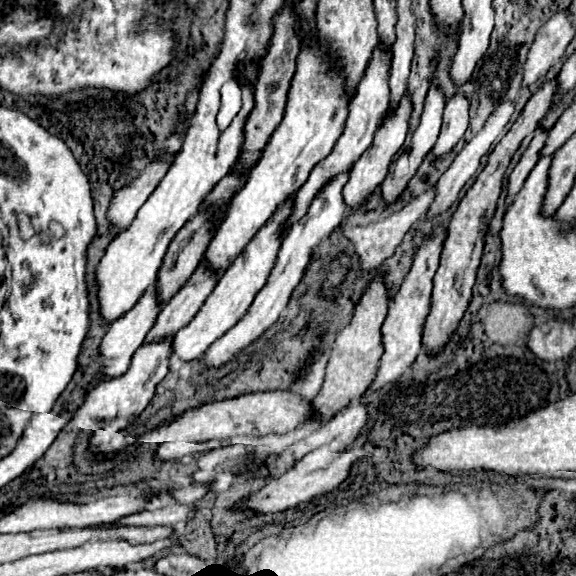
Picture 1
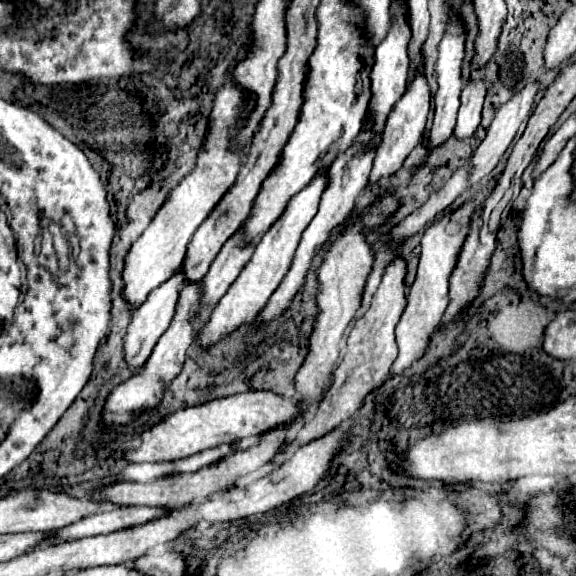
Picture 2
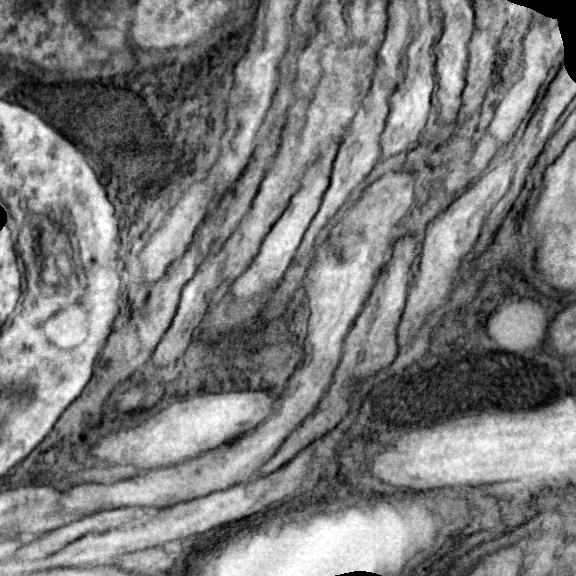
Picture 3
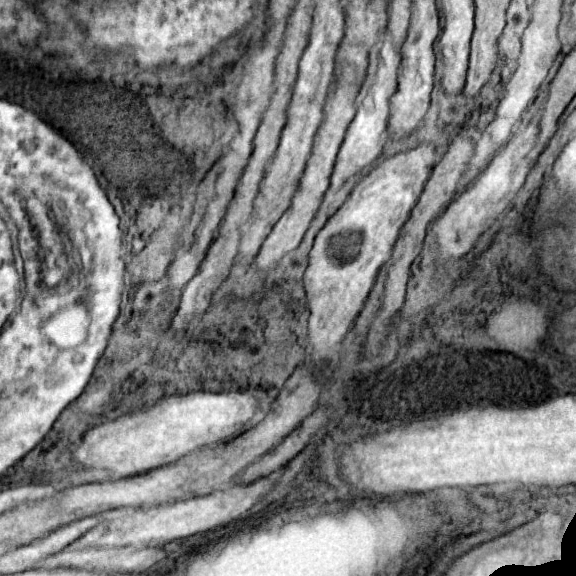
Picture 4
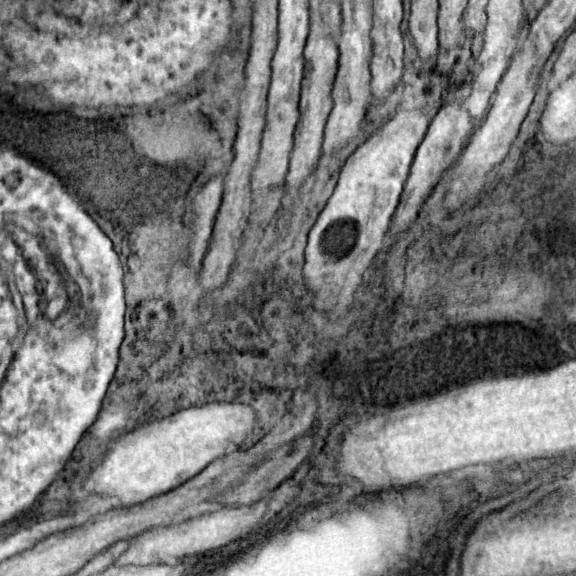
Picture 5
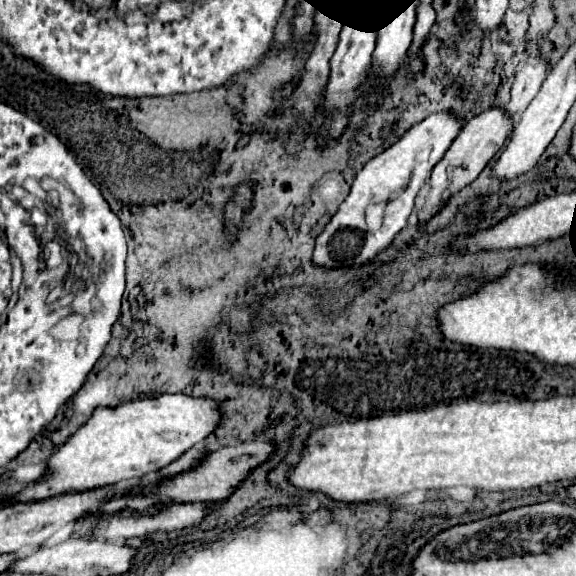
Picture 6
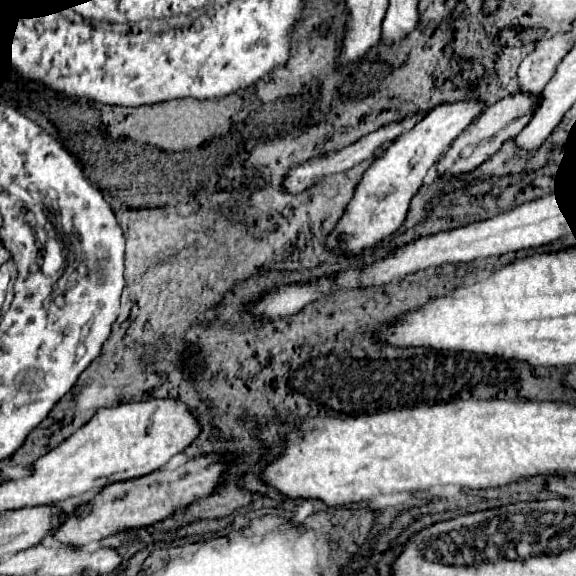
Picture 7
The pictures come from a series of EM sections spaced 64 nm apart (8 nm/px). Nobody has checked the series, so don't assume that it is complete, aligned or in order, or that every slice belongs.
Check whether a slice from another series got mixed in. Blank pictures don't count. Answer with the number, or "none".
none

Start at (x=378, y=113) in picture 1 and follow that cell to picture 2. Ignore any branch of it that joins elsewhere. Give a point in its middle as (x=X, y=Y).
(x=389, y=77)

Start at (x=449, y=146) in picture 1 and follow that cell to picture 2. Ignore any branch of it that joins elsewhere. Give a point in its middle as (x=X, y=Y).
(x=469, y=120)

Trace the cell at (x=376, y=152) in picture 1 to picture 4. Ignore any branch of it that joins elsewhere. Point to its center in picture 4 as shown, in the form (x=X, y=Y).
(x=415, y=77)

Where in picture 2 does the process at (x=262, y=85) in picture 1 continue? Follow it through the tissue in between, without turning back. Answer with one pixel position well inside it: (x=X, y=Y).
(x=277, y=126)

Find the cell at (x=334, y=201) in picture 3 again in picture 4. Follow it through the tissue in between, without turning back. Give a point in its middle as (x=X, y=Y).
(x=367, y=134)

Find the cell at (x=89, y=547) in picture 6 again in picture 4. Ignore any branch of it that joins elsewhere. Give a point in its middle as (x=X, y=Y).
(x=130, y=560)

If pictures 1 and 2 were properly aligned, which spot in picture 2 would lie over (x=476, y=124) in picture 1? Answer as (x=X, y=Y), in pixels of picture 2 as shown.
(x=488, y=126)

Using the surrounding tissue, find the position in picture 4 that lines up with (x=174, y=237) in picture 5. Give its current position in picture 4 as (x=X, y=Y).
(x=182, y=223)

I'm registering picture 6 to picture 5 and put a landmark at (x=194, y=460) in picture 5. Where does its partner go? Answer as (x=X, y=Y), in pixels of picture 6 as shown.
(x=172, y=446)

